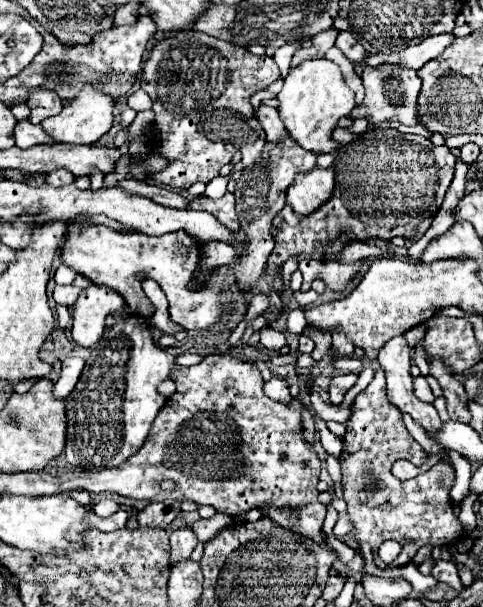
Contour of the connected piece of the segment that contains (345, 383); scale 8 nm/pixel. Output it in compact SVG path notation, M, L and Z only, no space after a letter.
M338 375L338 377L334 377L332 383L330 383L330 389L328 389L328 393L330 393L330 403L332 403L332 405L340 405L342 399L344 399L344 395L346 395L346 391L348 391L356 381L358 381L358 375Z

